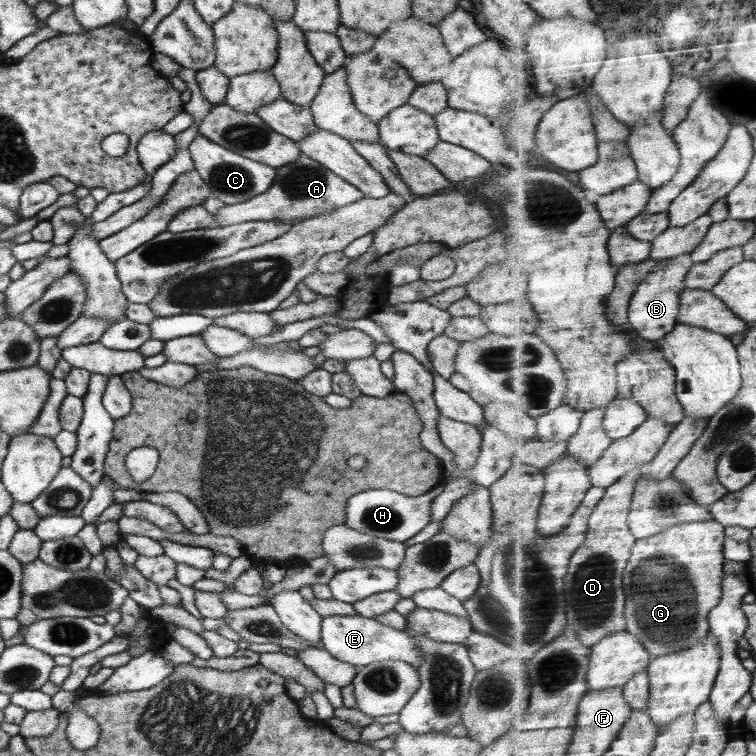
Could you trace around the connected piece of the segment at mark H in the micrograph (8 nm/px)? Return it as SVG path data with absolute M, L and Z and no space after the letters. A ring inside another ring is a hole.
M443 481L420 496L406 496L390 489L370 489L353 494L346 506L345 524L372 536L404 543L431 522L432 500L442 492L445 484Z

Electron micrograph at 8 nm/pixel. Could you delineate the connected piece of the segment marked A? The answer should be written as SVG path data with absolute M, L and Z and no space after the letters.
M303 152L298 160L275 169L275 179L266 192L238 204L225 204L215 215L214 228L238 225L253 221L275 221L294 225L321 214L332 212L363 197L363 192L344 179L324 168Z

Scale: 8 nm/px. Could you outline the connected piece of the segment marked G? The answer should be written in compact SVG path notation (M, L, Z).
M705 520L681 524L654 537L637 539L624 579L628 597L627 630L643 641L653 659L694 648L712 631L711 612L724 596L727 537L727 526L717 520Z

